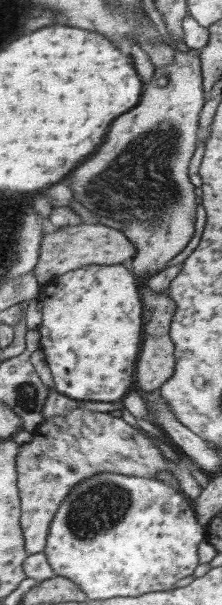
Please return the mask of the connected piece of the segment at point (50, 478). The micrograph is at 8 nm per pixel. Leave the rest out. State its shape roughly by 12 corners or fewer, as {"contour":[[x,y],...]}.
{"contour":[[76,407],[45,417],[17,462],[30,555],[78,483],[168,469],[204,488],[122,416]]}

